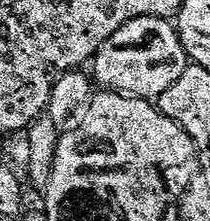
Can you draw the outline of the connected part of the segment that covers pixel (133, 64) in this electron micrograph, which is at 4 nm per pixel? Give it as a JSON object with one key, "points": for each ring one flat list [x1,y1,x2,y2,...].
{"points":[[143,16,126,22,126,26,118,30,118,34,114,34,96,51,94,80,101,89,122,92,125,96,159,98,163,92,170,90,170,86,174,86,174,82,178,82,178,78,182,78,182,70,186,70,189,63,188,51,182,46,175,23,172,20]]}

